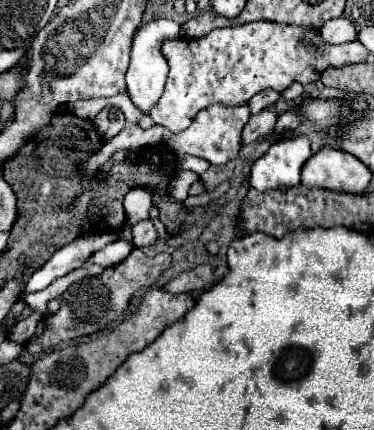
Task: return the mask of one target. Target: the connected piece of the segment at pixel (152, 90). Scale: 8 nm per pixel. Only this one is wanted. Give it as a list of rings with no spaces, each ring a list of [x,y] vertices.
[[[157,17],[145,25],[141,25],[135,31],[133,37],[133,45],[131,45],[131,65],[127,69],[127,85],[129,85],[129,93],[131,93],[131,101],[143,111],[149,113],[149,109],[159,101],[161,93],[163,93],[163,85],[169,73],[169,65],[165,55],[161,53],[163,41],[165,39],[179,39],[181,37],[181,27],[179,23],[171,21],[171,19],[163,19]]]

